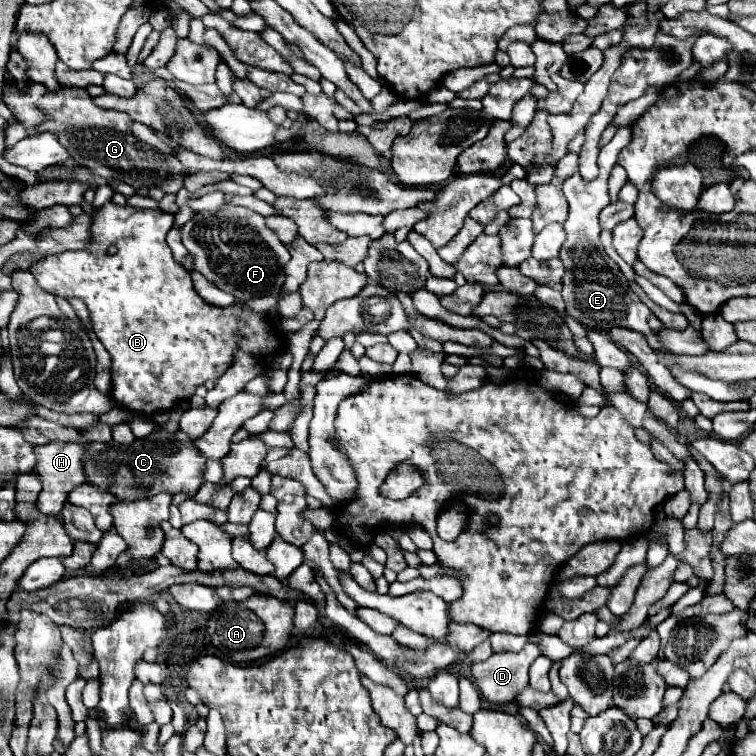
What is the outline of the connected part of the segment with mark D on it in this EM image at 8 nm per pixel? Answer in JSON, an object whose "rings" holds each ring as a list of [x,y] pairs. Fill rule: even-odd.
{"rings":[[[526,644],[520,652],[492,654],[484,662],[472,664],[472,674],[484,698],[490,702],[510,702],[528,686],[528,668],[540,656],[536,644]]]}

